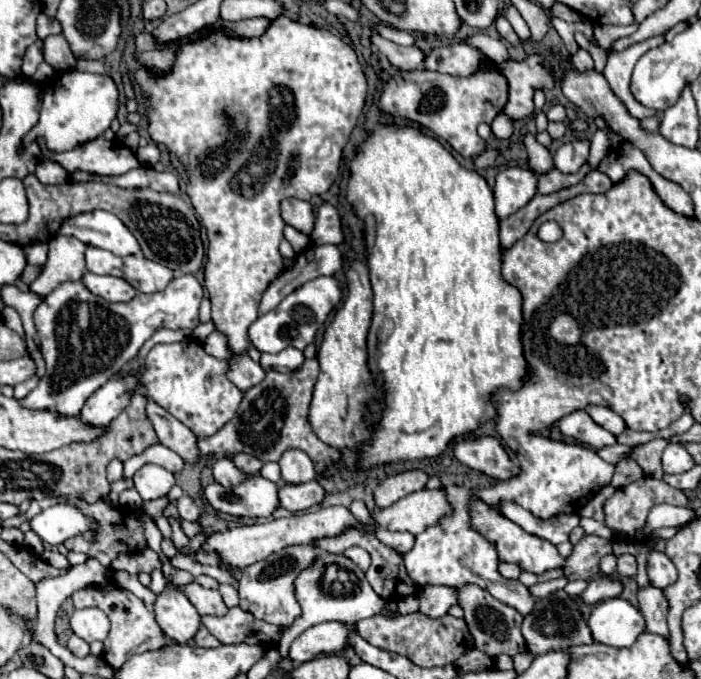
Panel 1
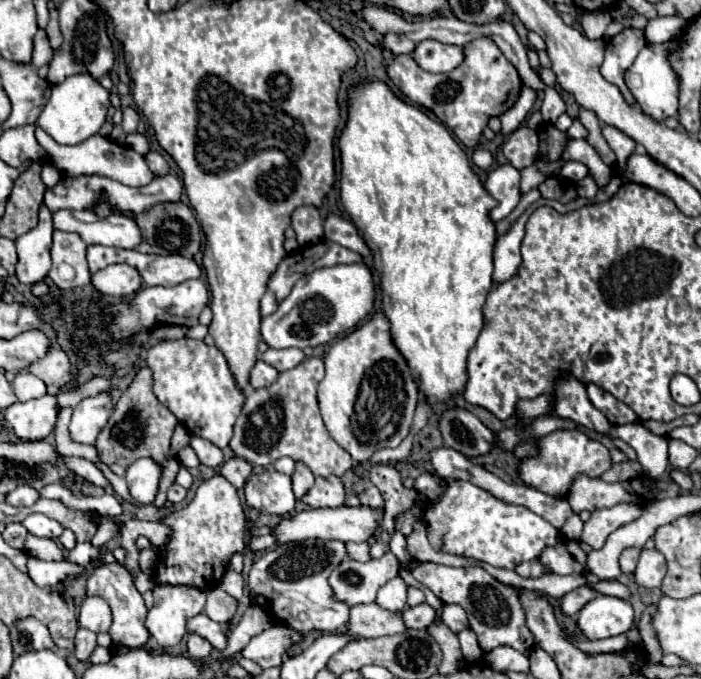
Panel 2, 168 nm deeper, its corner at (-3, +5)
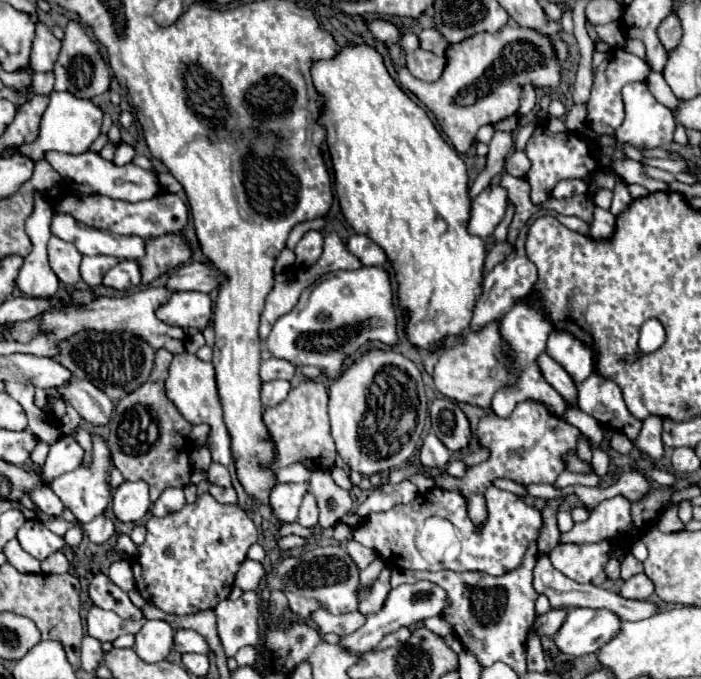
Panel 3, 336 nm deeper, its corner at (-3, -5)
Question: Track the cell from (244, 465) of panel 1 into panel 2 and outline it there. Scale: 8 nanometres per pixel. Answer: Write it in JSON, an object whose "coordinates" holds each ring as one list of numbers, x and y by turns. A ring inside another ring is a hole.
{"coordinates":[[230,458,228,462,222,464,220,474,226,476,236,488,242,488,244,482,248,480,248,476,252,474,252,464,244,458]]}

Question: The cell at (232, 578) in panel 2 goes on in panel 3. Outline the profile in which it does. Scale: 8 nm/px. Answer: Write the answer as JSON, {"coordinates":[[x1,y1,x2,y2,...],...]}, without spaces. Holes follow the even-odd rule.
{"coordinates":[[246,558,240,564,240,570,236,574,236,586,242,588,244,592,256,590,256,588,260,588,260,584,264,582,264,578,266,578,264,566,260,562,256,562,256,560,248,560]]}

